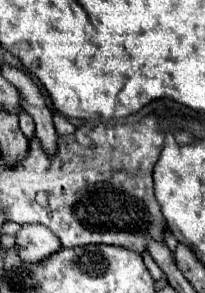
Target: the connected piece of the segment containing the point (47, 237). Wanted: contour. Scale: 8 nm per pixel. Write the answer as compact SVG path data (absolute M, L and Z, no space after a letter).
M24 224L22 232L16 234L16 246L20 246L22 258L30 264L40 264L40 260L48 260L48 256L56 254L62 248L58 236L38 224Z

